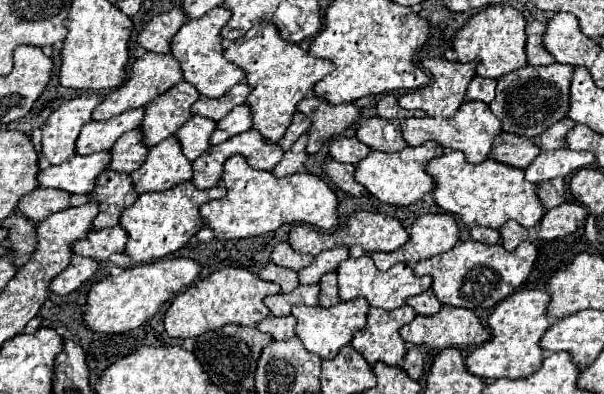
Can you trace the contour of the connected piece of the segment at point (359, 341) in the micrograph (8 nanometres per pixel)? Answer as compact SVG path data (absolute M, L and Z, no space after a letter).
M402 306L398 310L380 310L380 308L370 308L368 312L368 324L362 332L354 334L352 346L374 366L376 362L386 362L390 366L402 366L402 360L406 356L406 342L400 338L400 328L404 324L410 324L416 318L416 312L410 306Z

